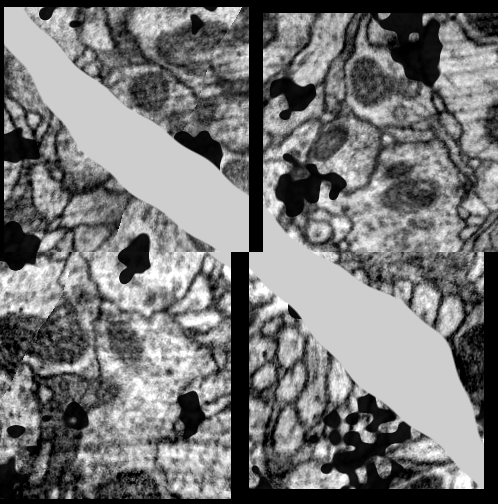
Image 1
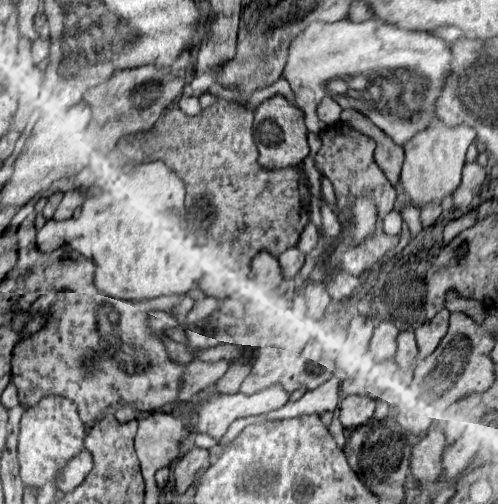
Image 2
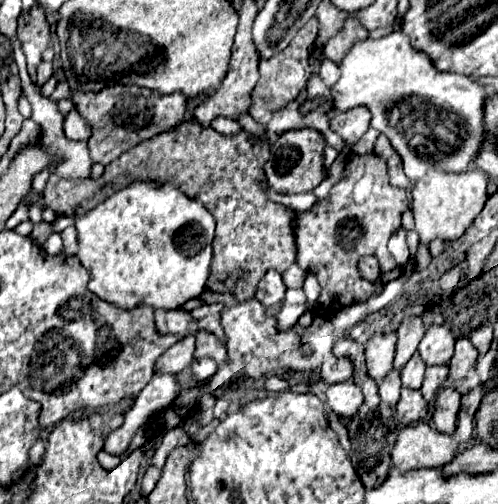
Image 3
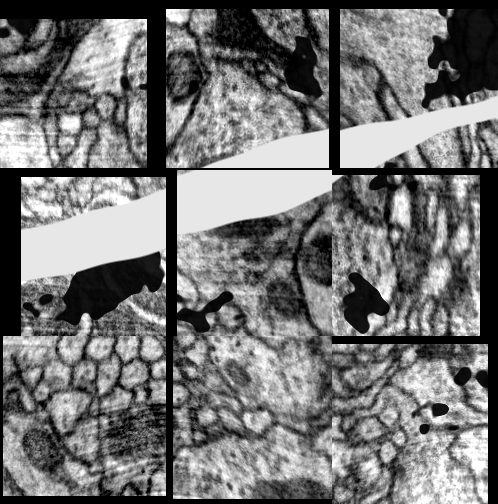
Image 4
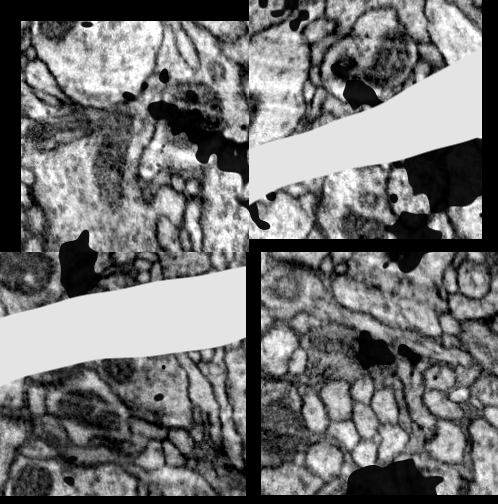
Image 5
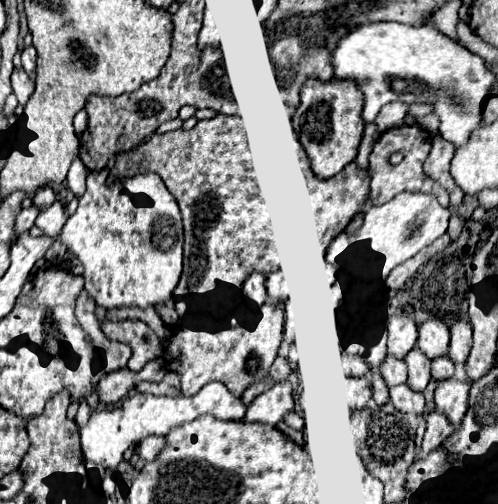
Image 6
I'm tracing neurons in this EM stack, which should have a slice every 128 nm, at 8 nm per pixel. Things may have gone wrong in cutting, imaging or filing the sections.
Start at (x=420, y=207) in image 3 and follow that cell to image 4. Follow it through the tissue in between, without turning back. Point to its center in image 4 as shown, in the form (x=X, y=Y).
(x=15, y=149)

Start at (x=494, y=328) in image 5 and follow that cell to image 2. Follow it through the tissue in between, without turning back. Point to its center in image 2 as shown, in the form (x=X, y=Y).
(x=201, y=375)

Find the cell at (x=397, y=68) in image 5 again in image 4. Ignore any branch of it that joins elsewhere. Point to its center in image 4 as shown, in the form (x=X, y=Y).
(x=107, y=107)

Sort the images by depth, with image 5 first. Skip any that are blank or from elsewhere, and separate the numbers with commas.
5, 1, 3, 2, 6, 4

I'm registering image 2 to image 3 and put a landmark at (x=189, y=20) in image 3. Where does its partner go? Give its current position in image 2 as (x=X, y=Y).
(x=187, y=1)

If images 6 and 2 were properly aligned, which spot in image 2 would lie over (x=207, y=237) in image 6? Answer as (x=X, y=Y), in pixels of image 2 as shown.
(x=210, y=225)

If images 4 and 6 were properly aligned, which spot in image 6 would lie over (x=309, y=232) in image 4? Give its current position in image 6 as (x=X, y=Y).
(x=172, y=207)

